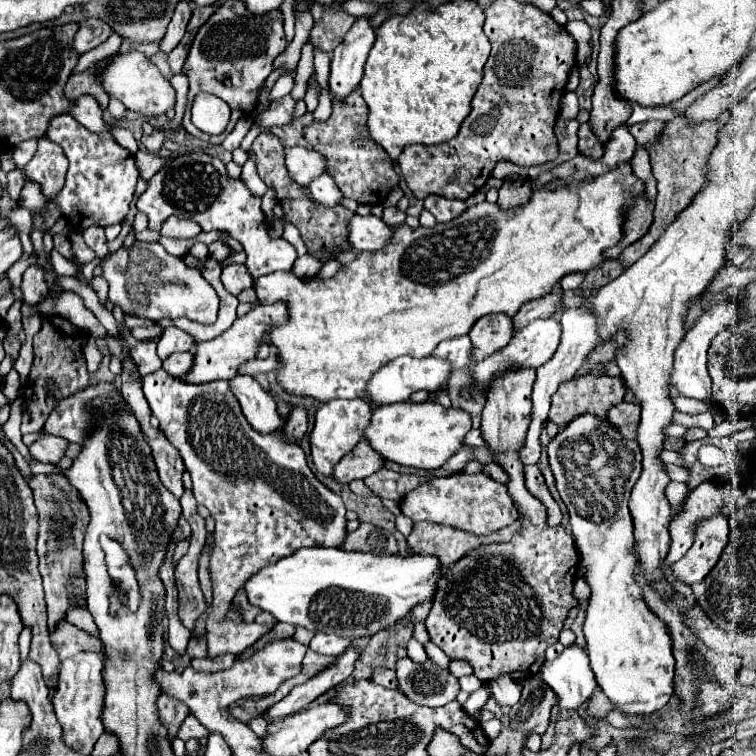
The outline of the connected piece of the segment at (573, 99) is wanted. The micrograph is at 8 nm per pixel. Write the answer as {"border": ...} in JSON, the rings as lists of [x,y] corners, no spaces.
{"border":[[[566,91],[564,93],[564,97],[562,97],[562,103],[560,103],[560,119],[576,119],[576,115],[578,115],[578,97],[576,97],[576,93],[570,93],[570,91]]]}

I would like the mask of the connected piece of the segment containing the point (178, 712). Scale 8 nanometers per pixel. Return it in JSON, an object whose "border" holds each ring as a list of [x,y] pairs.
{"border":[[[160,695],[158,699],[158,711],[160,711],[160,719],[164,723],[164,727],[168,729],[170,739],[176,737],[180,723],[186,719],[186,715],[190,713],[188,707],[184,707],[184,703],[180,703],[178,699],[172,699],[168,695]]]}

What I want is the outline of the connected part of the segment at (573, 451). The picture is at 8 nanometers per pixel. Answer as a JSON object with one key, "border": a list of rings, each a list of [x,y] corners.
{"border":[[[582,415],[574,419],[568,427],[562,427],[560,433],[546,447],[550,457],[550,467],[556,477],[556,487],[570,511],[570,525],[576,539],[576,549],[586,567],[586,581],[592,587],[592,595],[586,607],[586,651],[590,667],[596,675],[596,683],[614,703],[618,711],[626,717],[648,717],[660,711],[674,693],[674,657],[672,657],[672,639],[666,625],[648,611],[642,601],[640,587],[634,581],[636,555],[632,553],[634,545],[634,523],[628,511],[628,499],[634,483],[642,473],[642,451],[636,441],[624,439],[606,419],[596,419],[594,415]]]}

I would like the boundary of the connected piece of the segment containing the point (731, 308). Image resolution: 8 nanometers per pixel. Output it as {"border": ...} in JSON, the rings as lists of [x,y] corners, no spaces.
{"border":[[[716,303],[716,307],[712,307],[712,311],[702,313],[702,317],[682,337],[680,347],[676,347],[674,367],[672,367],[672,375],[668,379],[670,387],[678,389],[678,393],[684,397],[708,401],[715,410],[719,410],[711,399],[712,381],[710,381],[710,375],[706,371],[706,351],[708,351],[712,337],[716,337],[720,331],[724,331],[724,327],[736,323],[736,315],[740,315],[740,307],[736,307],[736,303]]]}

